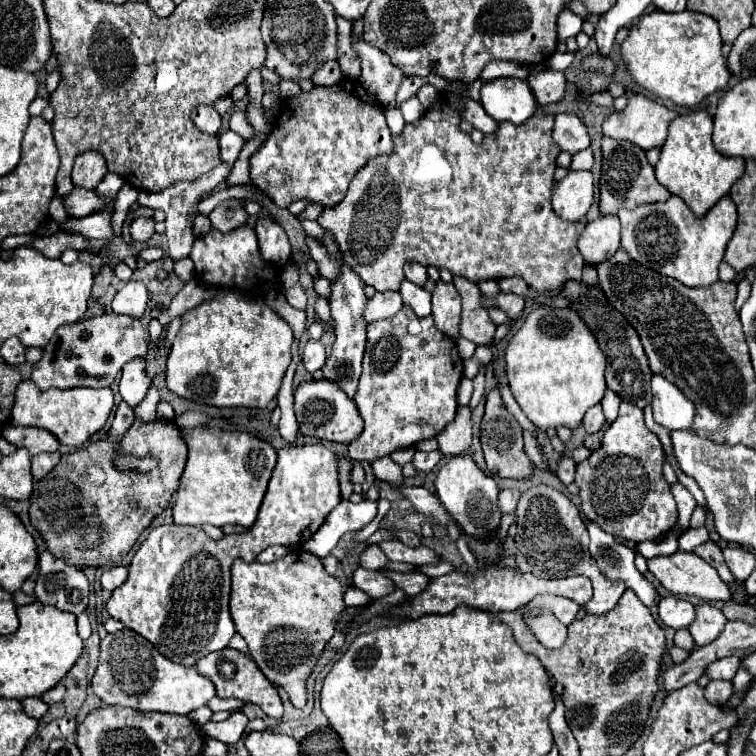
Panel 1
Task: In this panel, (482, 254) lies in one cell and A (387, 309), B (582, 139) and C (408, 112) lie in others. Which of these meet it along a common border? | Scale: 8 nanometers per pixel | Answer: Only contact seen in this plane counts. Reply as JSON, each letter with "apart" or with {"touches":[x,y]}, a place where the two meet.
{"A":{"touches":[387,289]},"B":{"touches":[552,135]},"C":{"touches":[418,119]}}

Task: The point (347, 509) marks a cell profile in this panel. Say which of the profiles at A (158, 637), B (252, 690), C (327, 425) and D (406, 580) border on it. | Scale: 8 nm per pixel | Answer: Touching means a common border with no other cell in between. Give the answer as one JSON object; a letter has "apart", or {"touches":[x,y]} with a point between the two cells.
{"A":{"touches":[322,523]},"B":"apart","C":"apart","D":"apart"}

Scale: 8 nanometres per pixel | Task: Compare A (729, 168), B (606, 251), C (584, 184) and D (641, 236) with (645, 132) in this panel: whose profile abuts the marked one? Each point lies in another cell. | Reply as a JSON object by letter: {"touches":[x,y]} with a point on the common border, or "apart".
{"A":{"touches":[667,131]},"B":"apart","C":"apart","D":"apart"}

